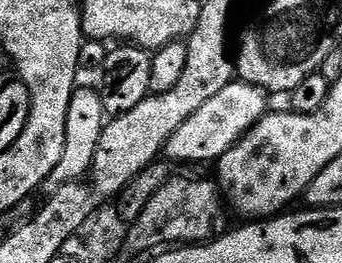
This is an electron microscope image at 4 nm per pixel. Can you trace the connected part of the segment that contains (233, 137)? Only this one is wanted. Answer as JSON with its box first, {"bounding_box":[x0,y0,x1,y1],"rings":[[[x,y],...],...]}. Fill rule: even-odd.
{"bounding_box":[163,79,269,163],"rings":[[[233,79],[228,86],[207,100],[198,111],[186,119],[184,123],[171,135],[165,144],[163,156],[173,163],[179,161],[219,161],[230,147],[234,147],[263,119],[269,112],[269,98],[263,89],[248,85],[239,79]]]}

